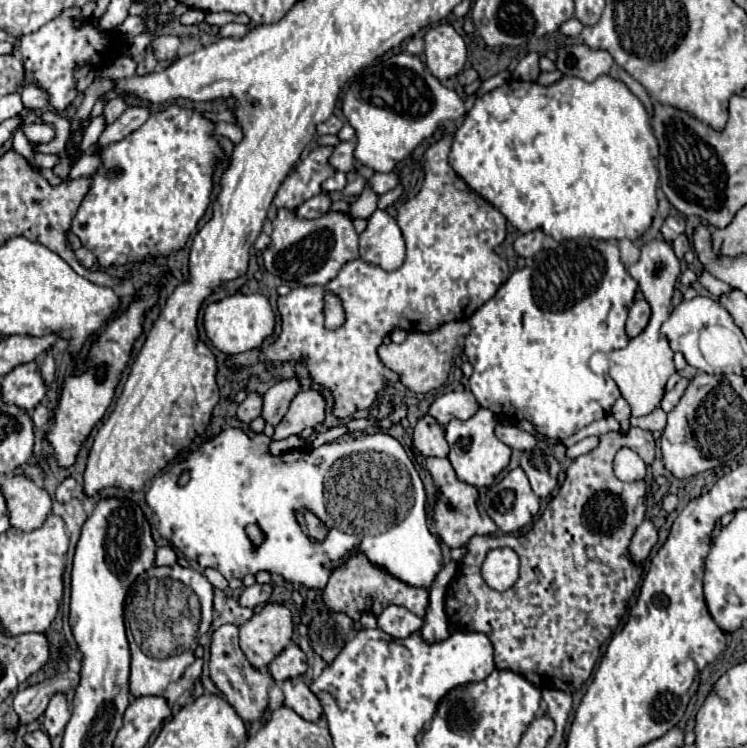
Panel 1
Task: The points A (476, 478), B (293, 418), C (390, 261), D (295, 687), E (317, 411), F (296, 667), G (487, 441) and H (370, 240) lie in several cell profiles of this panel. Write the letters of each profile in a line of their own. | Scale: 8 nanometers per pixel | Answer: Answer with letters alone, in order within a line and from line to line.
A G
B E
C H
D
F

